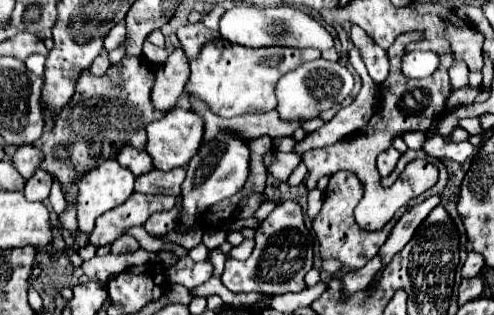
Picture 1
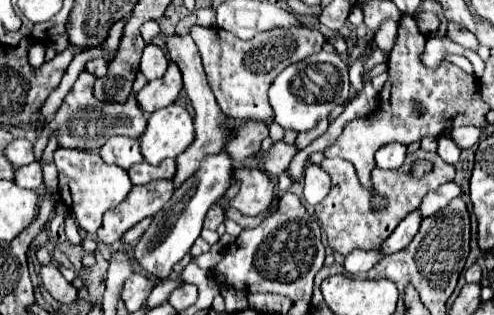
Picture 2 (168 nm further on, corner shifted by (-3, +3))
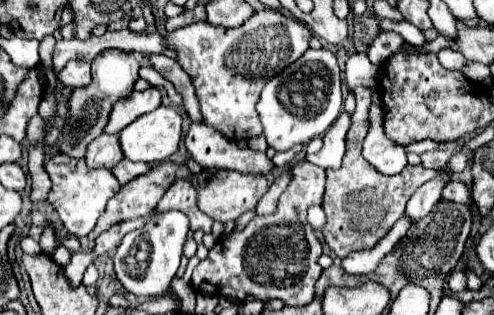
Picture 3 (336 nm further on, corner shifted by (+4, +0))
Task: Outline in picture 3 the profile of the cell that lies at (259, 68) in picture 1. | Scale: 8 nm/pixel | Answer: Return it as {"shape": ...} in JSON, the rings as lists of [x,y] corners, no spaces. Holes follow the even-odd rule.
{"shape":[[[271,8],[255,10],[253,18],[237,30],[195,22],[165,34],[165,46],[177,54],[179,66],[193,82],[203,120],[233,142],[249,140],[263,132],[255,110],[259,94],[269,78],[281,74],[305,54],[309,40],[307,26]]]}

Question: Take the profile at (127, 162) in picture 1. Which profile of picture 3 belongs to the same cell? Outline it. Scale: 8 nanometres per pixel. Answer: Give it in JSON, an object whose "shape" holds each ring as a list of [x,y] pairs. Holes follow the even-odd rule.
{"shape":[[[101,134],[97,136],[85,152],[85,160],[89,168],[113,168],[123,158],[119,138]]]}

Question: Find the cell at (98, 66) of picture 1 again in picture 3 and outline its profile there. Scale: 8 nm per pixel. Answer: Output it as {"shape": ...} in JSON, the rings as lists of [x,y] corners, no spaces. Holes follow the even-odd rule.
{"shape":[[[69,62],[61,72],[59,72],[59,82],[63,86],[73,86],[73,88],[79,88],[79,86],[87,86],[91,82],[91,64],[89,62]]]}

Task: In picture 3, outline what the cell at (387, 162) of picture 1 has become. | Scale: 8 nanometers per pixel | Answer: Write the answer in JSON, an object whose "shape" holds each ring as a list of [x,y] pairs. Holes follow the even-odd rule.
{"shape":[[[371,106],[369,112],[369,132],[363,142],[365,160],[381,174],[395,176],[407,166],[405,148],[389,140],[383,132],[383,108]]]}

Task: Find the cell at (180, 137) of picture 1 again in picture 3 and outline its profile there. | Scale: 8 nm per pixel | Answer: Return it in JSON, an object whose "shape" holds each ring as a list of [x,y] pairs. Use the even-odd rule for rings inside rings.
{"shape":[[[159,106],[157,110],[143,114],[143,118],[137,118],[129,126],[125,126],[119,132],[119,142],[123,156],[129,160],[141,160],[147,164],[157,164],[161,160],[167,160],[173,152],[177,152],[181,142],[181,114],[171,106]]]}

